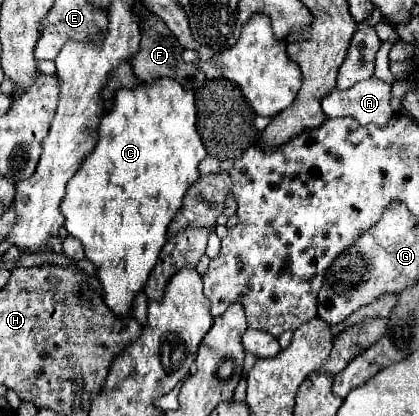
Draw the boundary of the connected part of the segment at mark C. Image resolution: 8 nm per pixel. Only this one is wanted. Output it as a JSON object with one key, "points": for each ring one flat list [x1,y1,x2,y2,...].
{"points":[[161,77,159,81,151,81,151,85,137,85,135,89,119,89,119,93,115,93,115,99,113,99,113,107,111,111,107,111,101,121,99,121,99,127,97,127,97,143,93,147,93,151,83,159,81,167,77,169,77,173,73,175,73,179,67,183,67,193,63,197,63,203,61,203,61,211,63,211,63,217,65,217,65,229,69,231,69,235,77,237,83,247,85,247,85,255,87,259,95,265,97,269,97,277,103,285,103,293,105,293,105,303,111,311,115,311,115,315,127,315,129,313,129,307,131,307,131,301,133,297,145,287,147,283,147,277,153,269,153,265,157,263,157,257,159,257,159,251,161,247,165,245,167,241,167,225,171,223,173,215,177,213,177,209,181,207,181,201,189,189,189,185,193,185,197,179,199,179,199,171,197,171,197,165,199,161,207,155,205,151,205,145,197,133,197,109,195,109,195,97,193,97,193,91,185,91,177,81,171,81,169,77]]}

